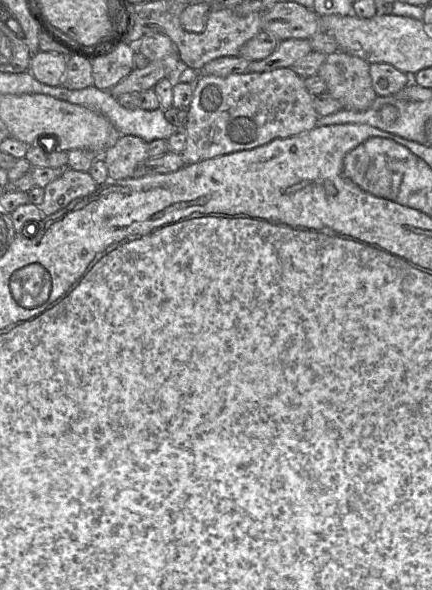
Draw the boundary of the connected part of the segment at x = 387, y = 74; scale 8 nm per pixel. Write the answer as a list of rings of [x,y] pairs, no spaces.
[[[387,63],[370,65],[372,86],[377,96],[391,96],[412,83],[411,75],[403,73]]]

